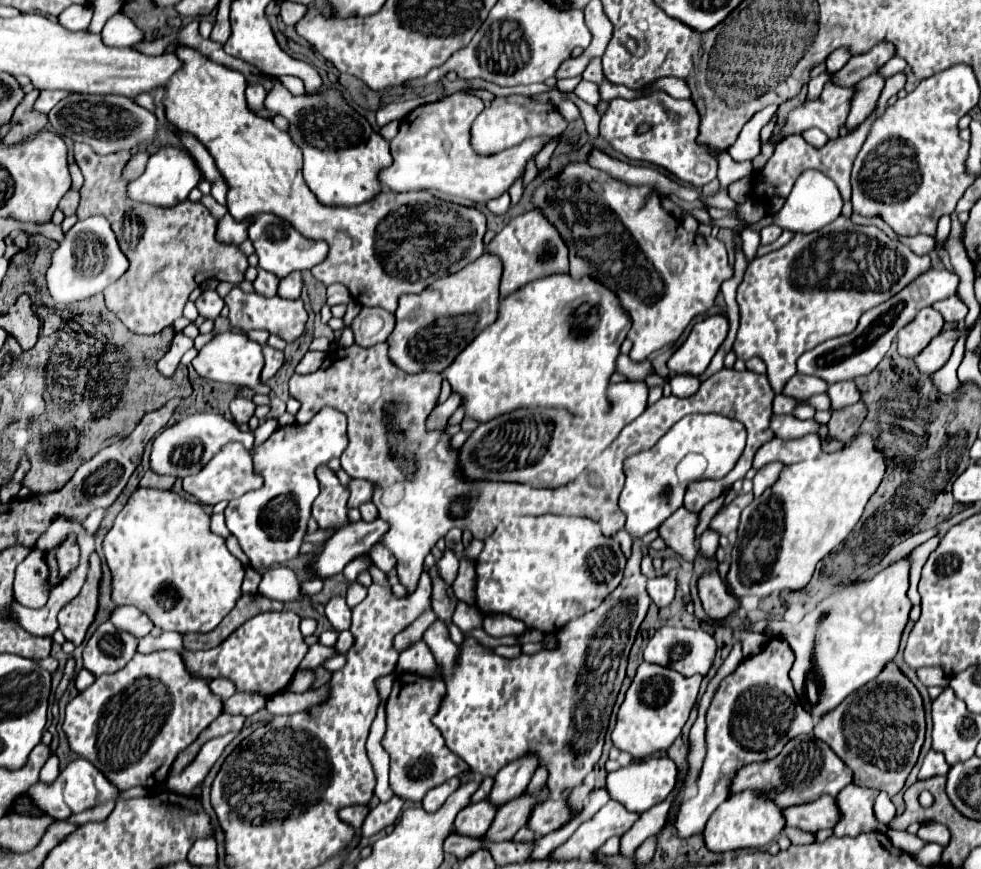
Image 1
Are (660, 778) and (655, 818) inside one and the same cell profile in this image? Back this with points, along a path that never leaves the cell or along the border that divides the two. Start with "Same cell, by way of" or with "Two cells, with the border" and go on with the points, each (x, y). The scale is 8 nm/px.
Two cells, with the border (640, 815), (666, 800), (675, 788), (678, 773)

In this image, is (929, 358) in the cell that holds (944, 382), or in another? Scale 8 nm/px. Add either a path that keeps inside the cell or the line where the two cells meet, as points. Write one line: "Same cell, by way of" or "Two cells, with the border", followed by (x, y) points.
Two cells, with the border (930, 375), (937, 372), (938, 370), (943, 368), (943, 366), (945, 366), (953, 352), (953, 348), (956, 342), (959, 340), (962, 333)

